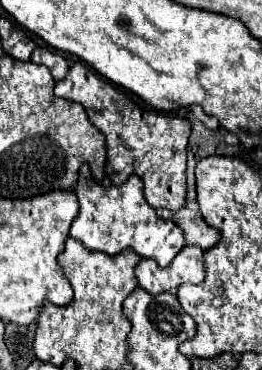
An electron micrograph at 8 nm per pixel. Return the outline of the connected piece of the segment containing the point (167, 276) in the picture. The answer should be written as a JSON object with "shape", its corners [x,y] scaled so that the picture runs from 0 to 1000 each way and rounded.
{"shape":[[[714,662],[683,678],[645,722],[599,722],[599,711],[584,711],[576,700],[538,700],[515,743],[531,754],[531,776],[576,797],[676,781],[698,765],[752,770],[782,754],[775,678],[767,668]]]}

